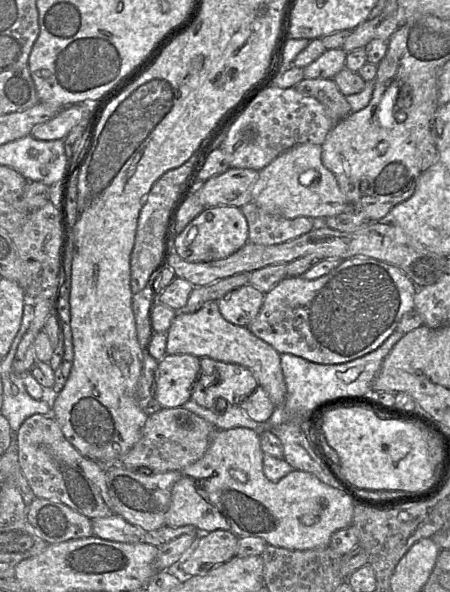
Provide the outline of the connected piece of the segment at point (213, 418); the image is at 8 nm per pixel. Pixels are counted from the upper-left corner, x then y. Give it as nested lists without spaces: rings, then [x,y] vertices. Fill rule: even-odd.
[[[188,400],[182,407],[208,421],[214,429],[248,428],[261,432],[262,424],[252,420],[239,405],[229,404],[223,411],[218,412]]]

